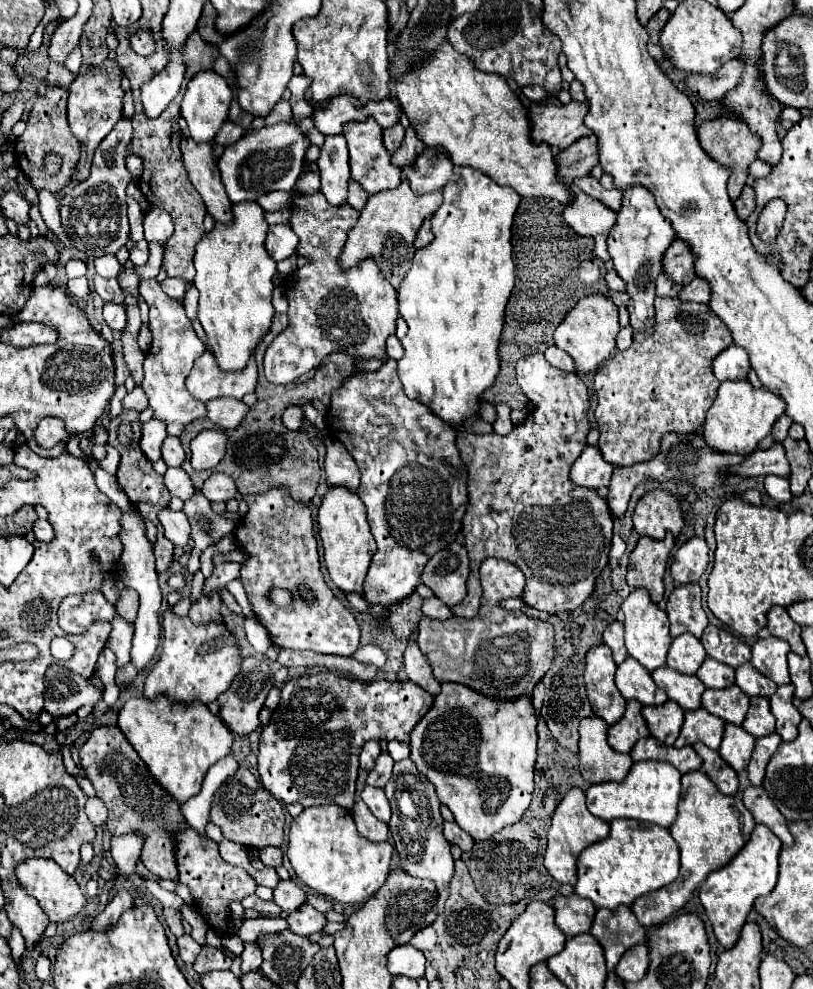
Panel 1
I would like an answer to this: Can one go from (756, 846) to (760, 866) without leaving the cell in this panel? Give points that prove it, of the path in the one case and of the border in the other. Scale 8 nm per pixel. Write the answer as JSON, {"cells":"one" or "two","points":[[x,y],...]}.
{"cells":"one","points":[[753,856]]}

